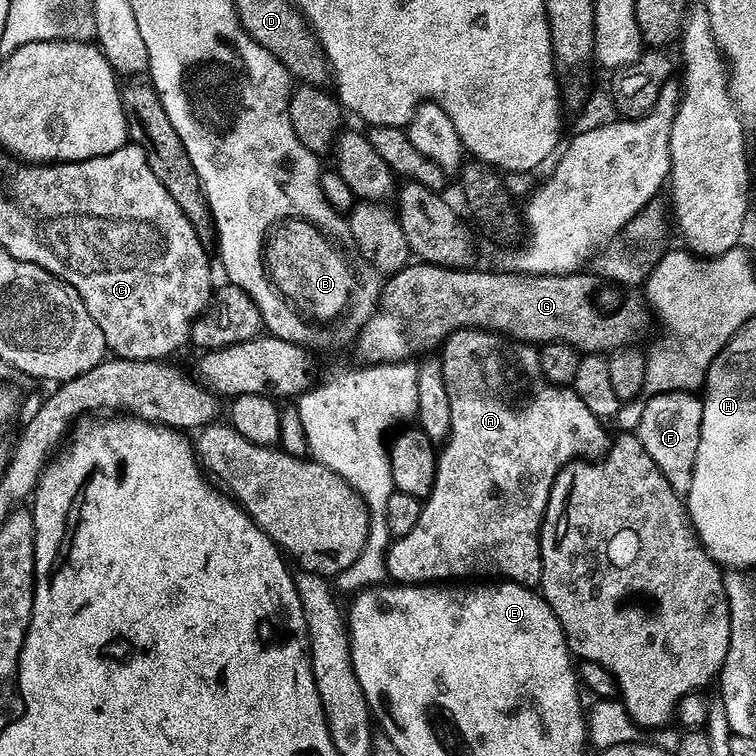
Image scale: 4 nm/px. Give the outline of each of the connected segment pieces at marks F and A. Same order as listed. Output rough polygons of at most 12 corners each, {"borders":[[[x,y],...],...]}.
{"borders":[[[648,396],[638,429],[672,489],[687,493],[704,401]],[[456,328],[450,434],[387,579],[539,585],[554,478],[609,447],[539,351]]]}

